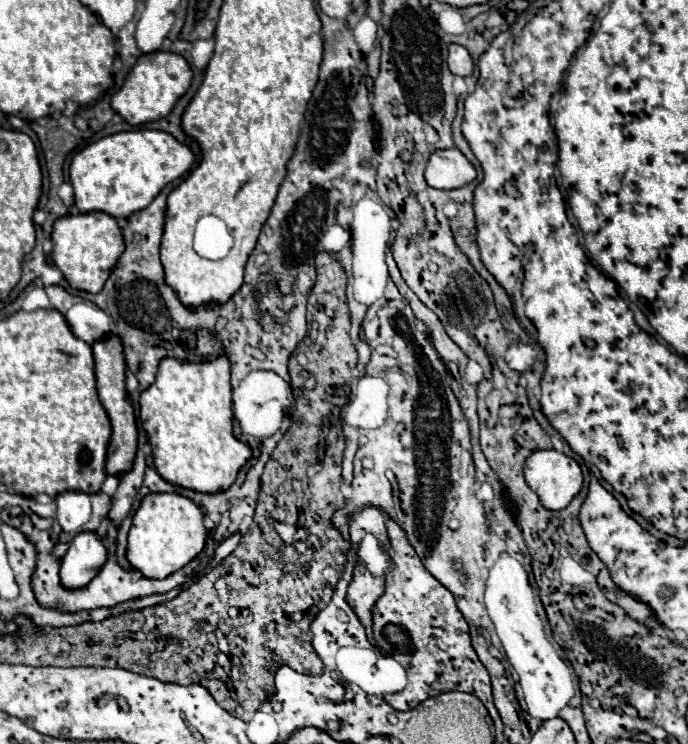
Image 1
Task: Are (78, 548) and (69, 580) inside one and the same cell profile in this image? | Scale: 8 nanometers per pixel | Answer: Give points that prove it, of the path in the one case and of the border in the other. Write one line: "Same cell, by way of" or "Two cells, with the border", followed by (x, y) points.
Same cell, by way of (75, 563)

